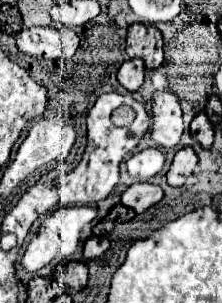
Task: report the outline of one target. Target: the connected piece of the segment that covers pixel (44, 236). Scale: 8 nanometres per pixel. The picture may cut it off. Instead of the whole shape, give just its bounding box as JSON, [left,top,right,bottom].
[23,206,97,272]

